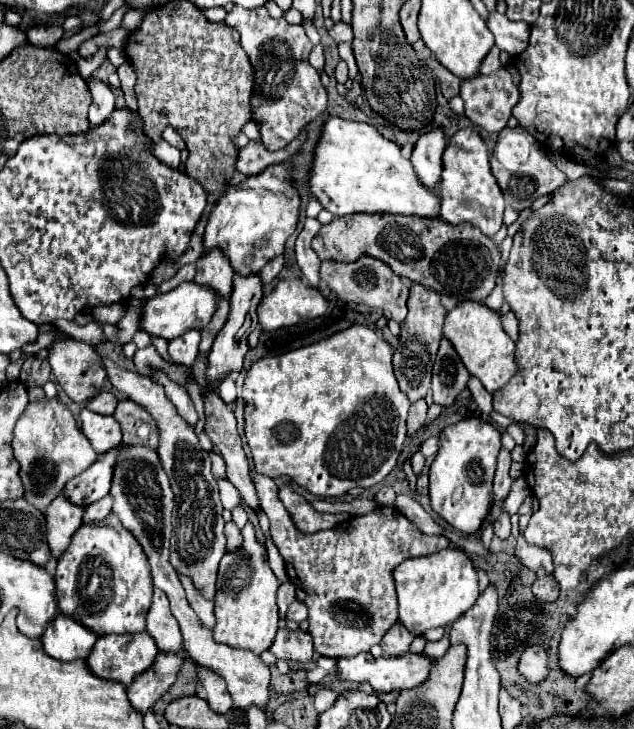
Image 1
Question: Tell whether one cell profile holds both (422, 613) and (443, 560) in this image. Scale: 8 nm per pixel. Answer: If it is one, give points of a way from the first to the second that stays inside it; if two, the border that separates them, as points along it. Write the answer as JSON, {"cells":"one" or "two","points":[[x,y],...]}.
{"cells":"one","points":[[421,612]]}

